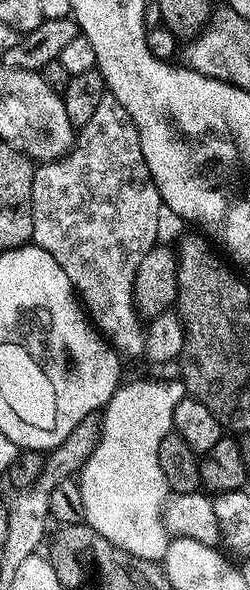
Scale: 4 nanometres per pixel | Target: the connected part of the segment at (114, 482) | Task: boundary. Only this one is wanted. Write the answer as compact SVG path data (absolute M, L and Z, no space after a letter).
M157 378L158 380L134 380L131 384L123 383L106 403L102 417L102 437L92 450L88 462L82 468L78 485L84 498L85 523L92 530L104 534L112 546L132 554L136 558L144 558L155 562L166 555L166 547L171 537L162 525L162 510L168 499L168 489L164 470L160 470L158 451L160 442L174 427L174 407L176 402L184 399L188 393L185 384L178 378Z

